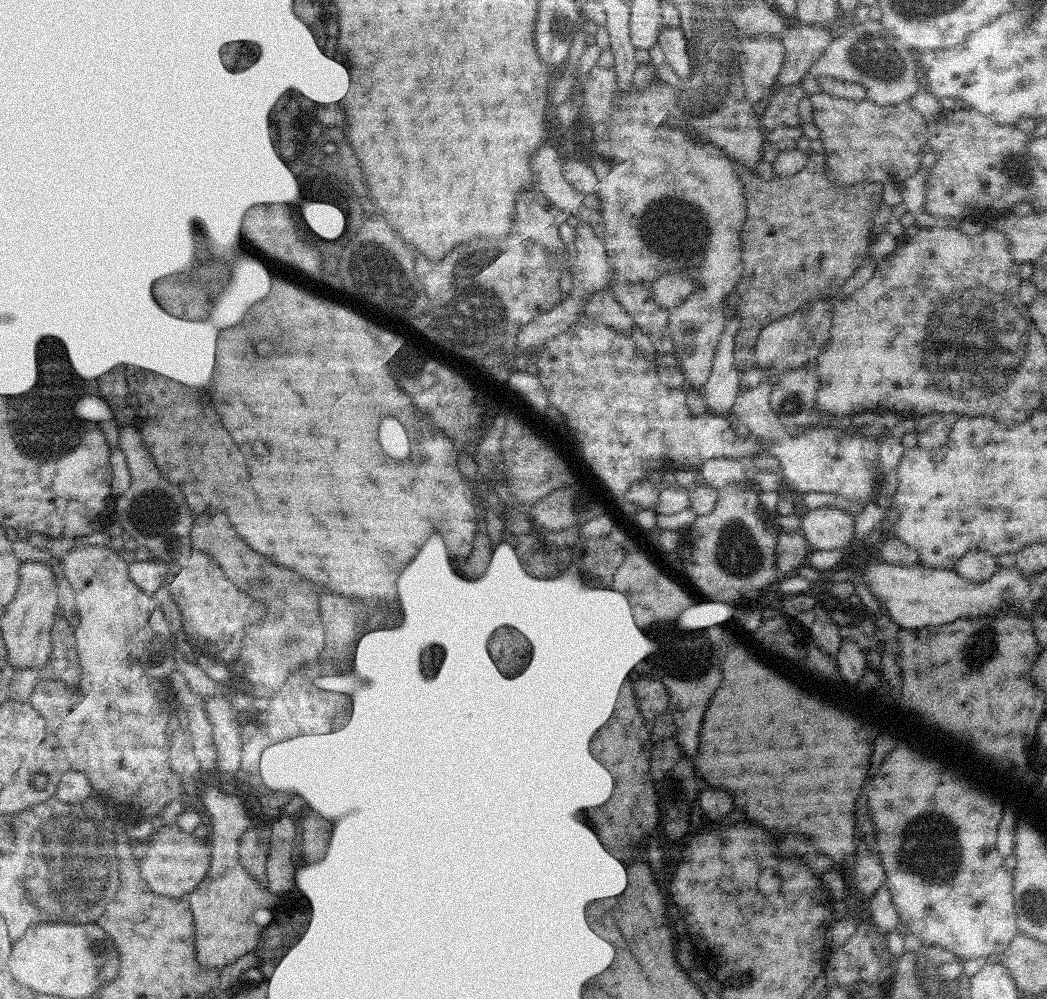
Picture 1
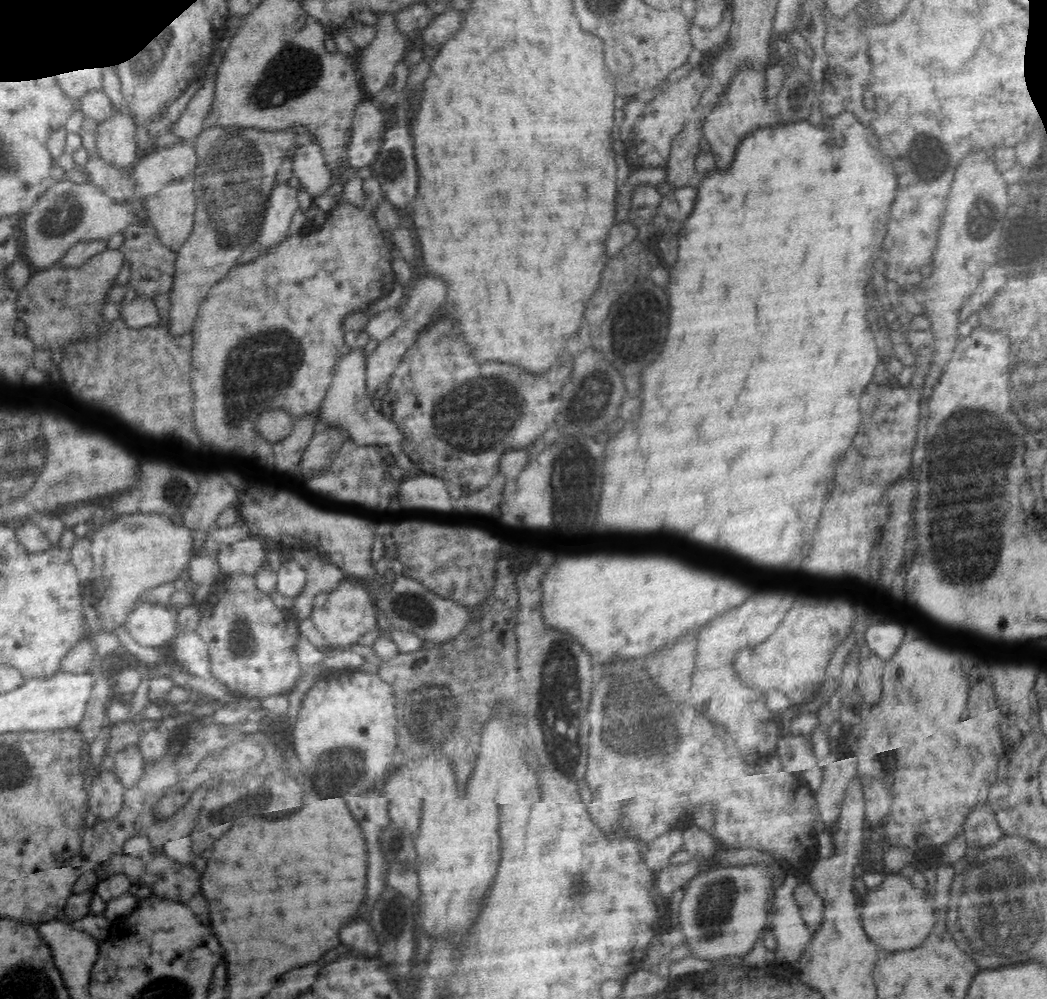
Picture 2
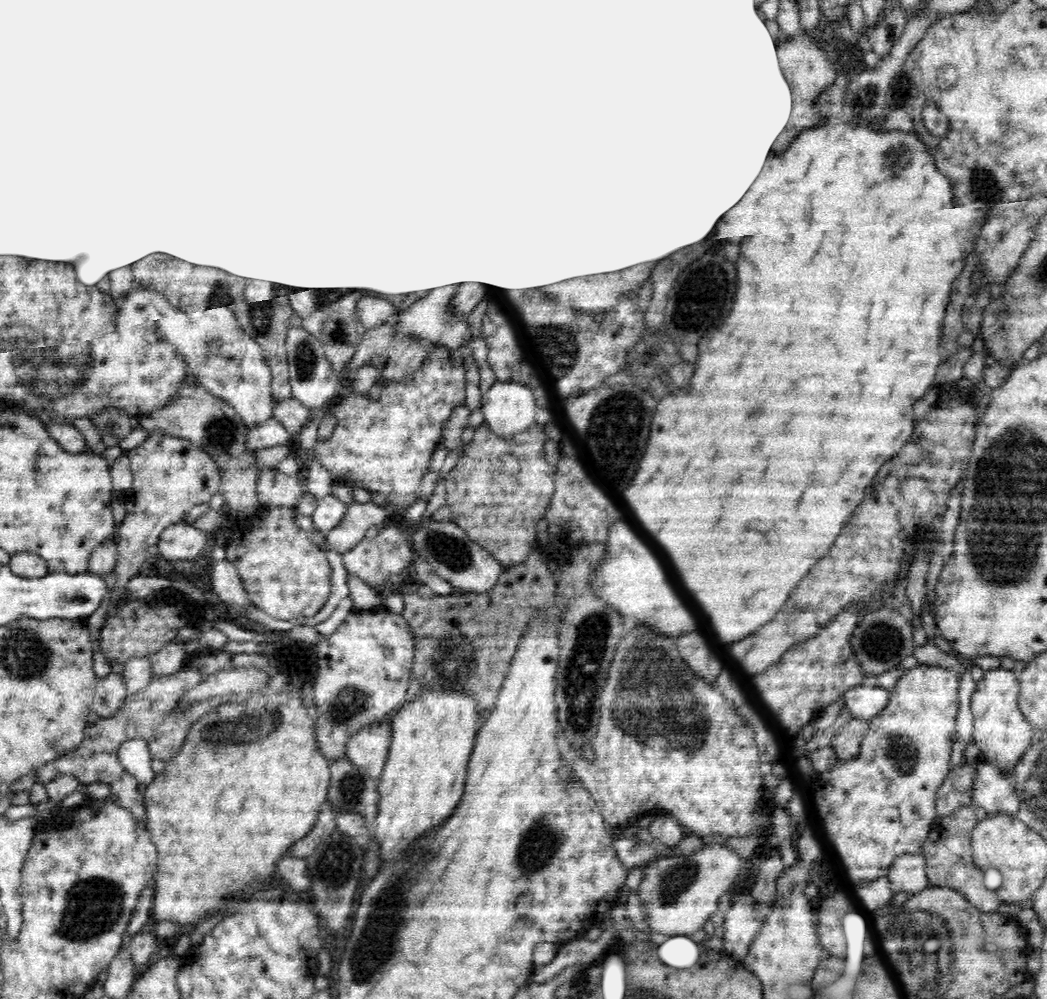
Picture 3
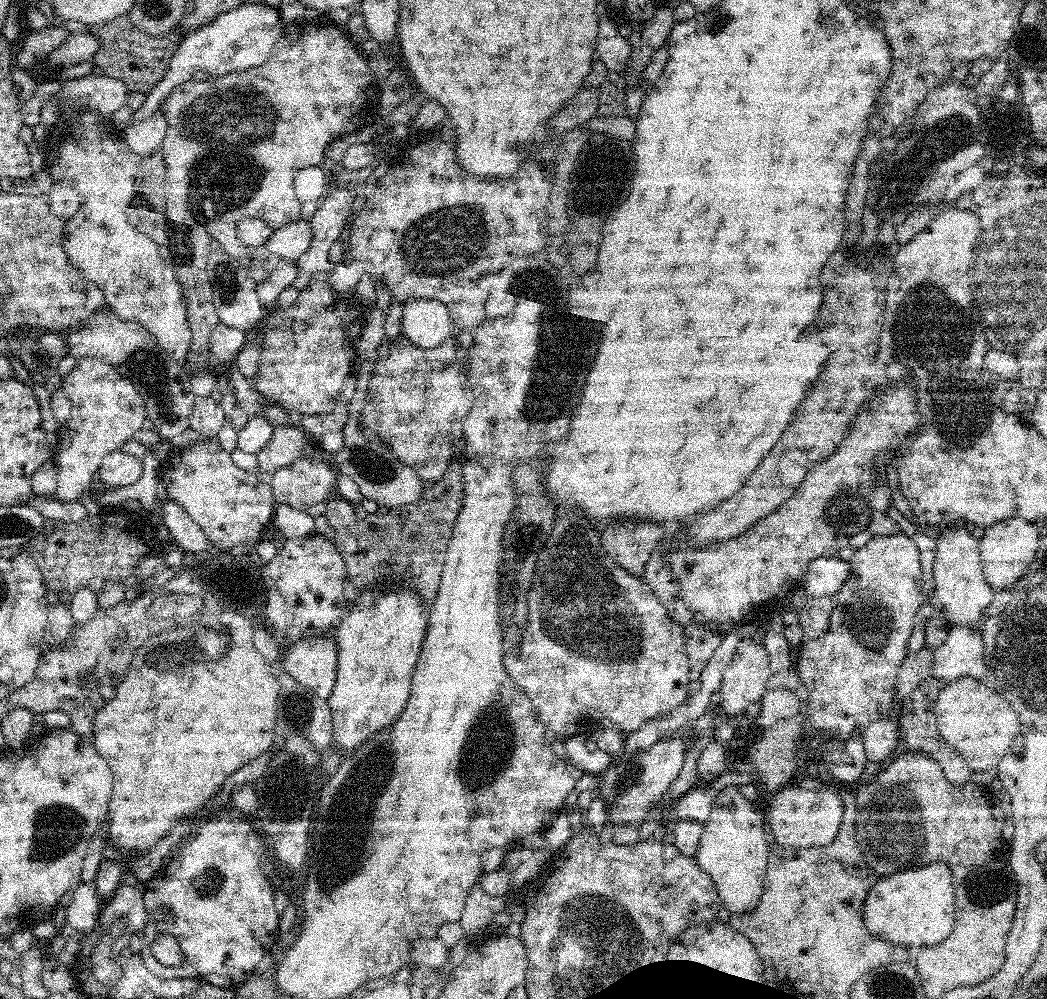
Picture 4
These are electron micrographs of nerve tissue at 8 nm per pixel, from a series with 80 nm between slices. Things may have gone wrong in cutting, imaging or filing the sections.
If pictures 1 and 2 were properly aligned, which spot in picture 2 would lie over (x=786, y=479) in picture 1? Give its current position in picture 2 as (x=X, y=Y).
(x=186, y=564)

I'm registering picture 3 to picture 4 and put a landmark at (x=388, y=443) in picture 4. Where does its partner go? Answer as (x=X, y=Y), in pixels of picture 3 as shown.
(x=463, y=527)

